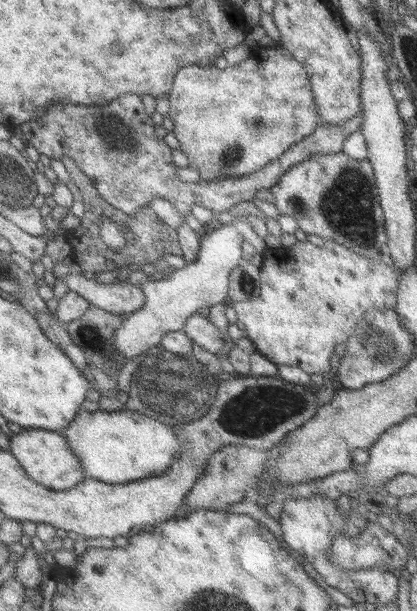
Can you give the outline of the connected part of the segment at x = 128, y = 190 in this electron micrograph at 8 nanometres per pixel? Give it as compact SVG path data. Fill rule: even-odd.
M124 94L110 104L90 108L58 104L24 126L25 140L46 158L74 160L76 168L112 208L132 215L154 198L162 198L172 203L183 219L190 214L193 204L202 205L216 216L220 212L229 212L229 208L240 201L250 202L258 191L270 189L284 172L308 156L340 152L344 138L358 131L361 124L361 114L358 113L339 126L317 125L312 133L291 144L278 158L256 172L212 183L190 184L181 182L175 174L178 166L172 162L171 149L153 132L151 118L144 111L140 98L134 94Z

